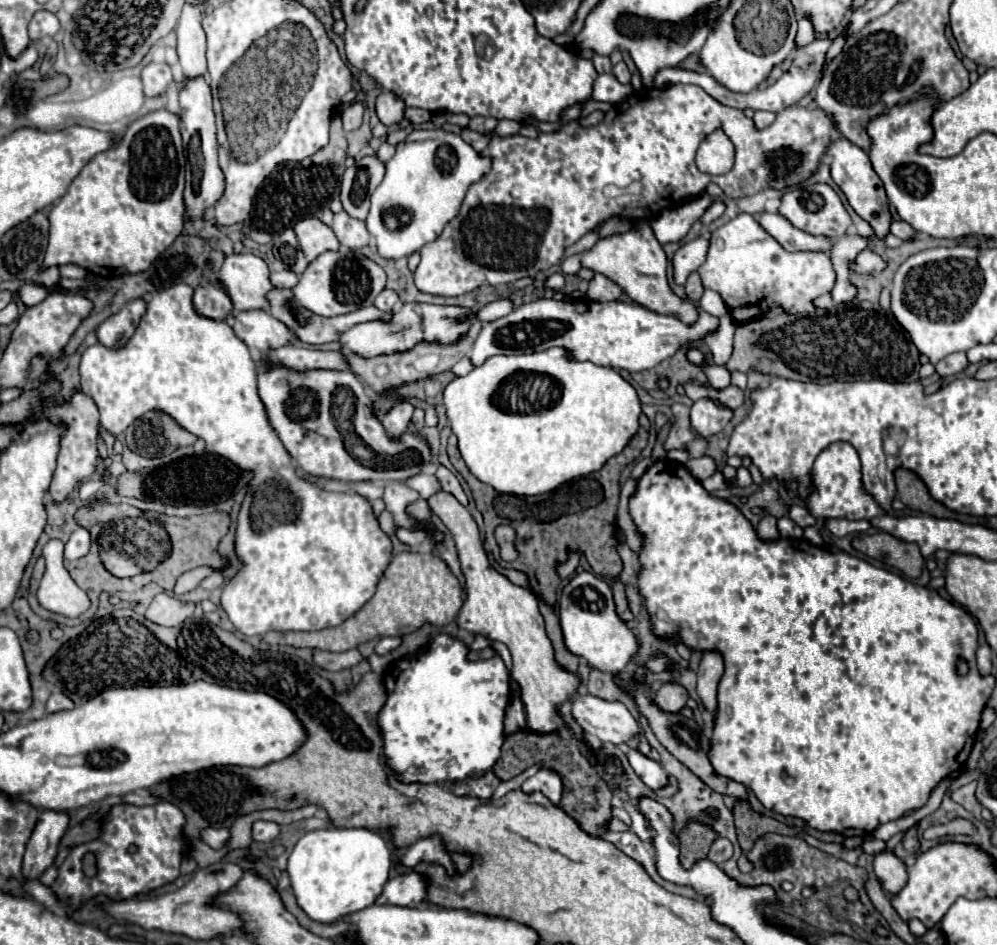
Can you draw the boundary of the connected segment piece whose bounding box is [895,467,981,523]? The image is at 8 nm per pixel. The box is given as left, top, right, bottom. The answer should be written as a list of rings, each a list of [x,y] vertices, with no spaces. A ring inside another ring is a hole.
[[[899,467],[895,471],[895,483],[897,483],[897,495],[899,499],[911,507],[911,509],[917,509],[917,511],[923,511],[927,515],[933,515],[933,517],[941,517],[941,519],[959,519],[963,523],[981,523],[981,519],[973,517],[973,515],[961,515],[957,511],[951,511],[947,509],[943,503],[935,501],[925,483],[909,469],[903,469]]]

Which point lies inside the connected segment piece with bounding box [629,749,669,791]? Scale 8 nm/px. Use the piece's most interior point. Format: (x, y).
(652, 774)

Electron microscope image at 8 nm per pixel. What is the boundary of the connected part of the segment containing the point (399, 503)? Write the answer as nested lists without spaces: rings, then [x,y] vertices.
[[[393,481],[393,483],[387,483],[387,485],[385,485],[383,501],[385,501],[387,509],[391,511],[391,515],[393,515],[393,519],[395,519],[395,525],[399,525],[399,527],[411,525],[411,519],[409,519],[409,515],[405,513],[405,507],[407,507],[409,503],[413,503],[415,499],[419,499],[419,493],[413,491],[413,489],[409,489],[409,487],[403,485],[403,483],[395,483],[395,481]]]

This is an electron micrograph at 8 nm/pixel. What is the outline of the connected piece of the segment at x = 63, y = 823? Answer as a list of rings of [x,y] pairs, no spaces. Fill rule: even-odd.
[[[43,811],[35,831],[29,839],[25,859],[23,859],[23,881],[33,881],[43,875],[47,867],[53,865],[59,841],[67,829],[69,815],[57,811]]]

